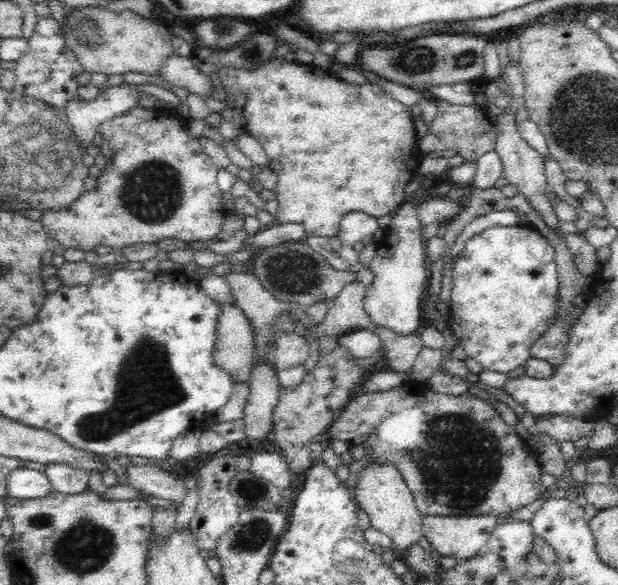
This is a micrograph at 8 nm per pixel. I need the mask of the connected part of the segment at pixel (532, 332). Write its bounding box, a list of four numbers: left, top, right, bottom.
[444,224,559,373]

